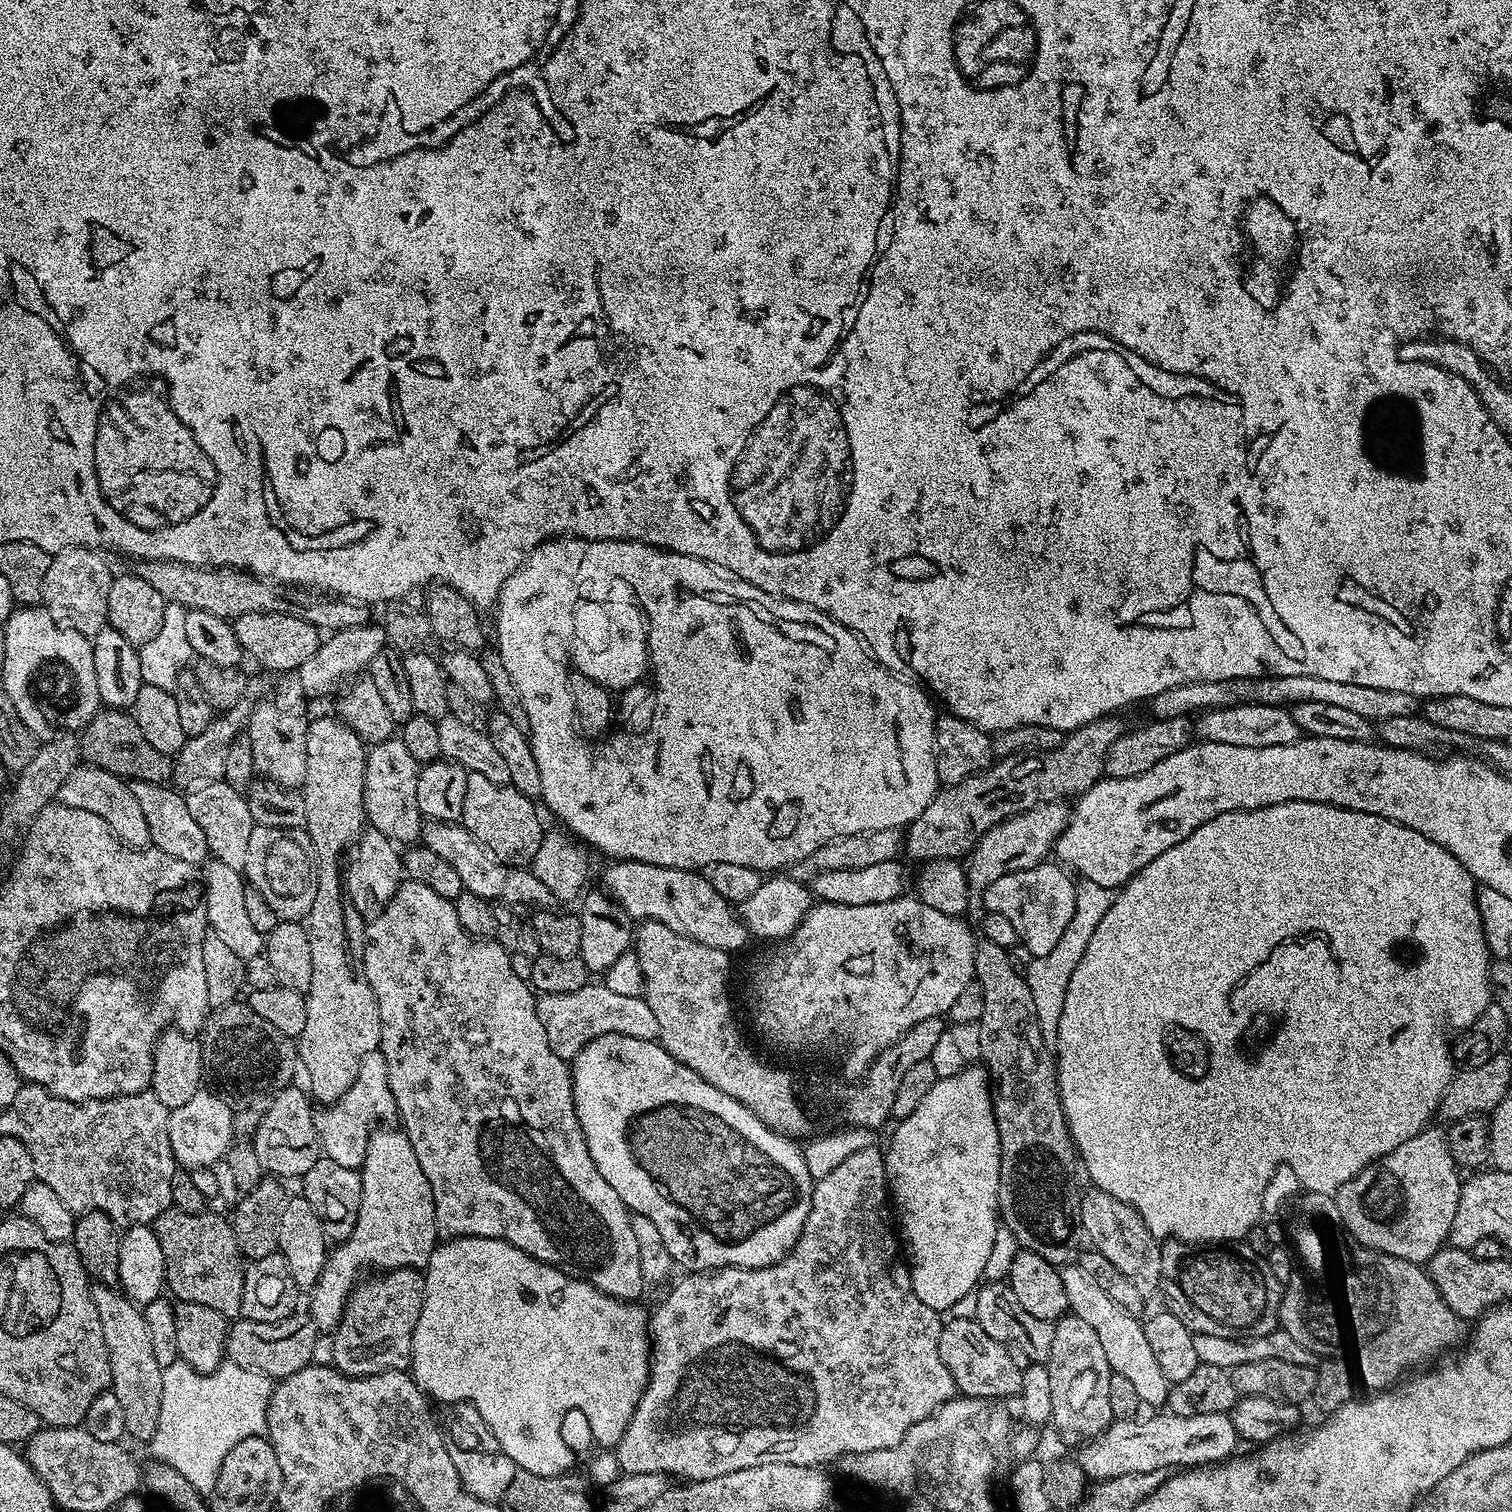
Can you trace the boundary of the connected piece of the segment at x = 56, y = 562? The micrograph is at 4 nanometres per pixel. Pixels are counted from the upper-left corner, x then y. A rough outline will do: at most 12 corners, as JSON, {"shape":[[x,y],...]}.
{"shape":[[67,547],[42,578],[42,606],[94,638],[108,624],[114,571]]}

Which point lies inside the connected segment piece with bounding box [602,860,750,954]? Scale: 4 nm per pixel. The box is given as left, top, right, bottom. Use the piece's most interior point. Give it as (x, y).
(683, 899)

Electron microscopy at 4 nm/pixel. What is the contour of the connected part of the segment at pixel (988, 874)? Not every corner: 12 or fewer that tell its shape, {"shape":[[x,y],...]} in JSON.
{"shape":[[1055,800],[986,830],[966,857],[968,910],[998,878],[1045,863],[1066,830]]}

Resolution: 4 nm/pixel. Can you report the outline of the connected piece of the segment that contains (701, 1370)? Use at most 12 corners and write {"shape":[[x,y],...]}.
{"shape":[[884,1152],[650,1316],[621,1473],[902,1442],[957,1395]]}

